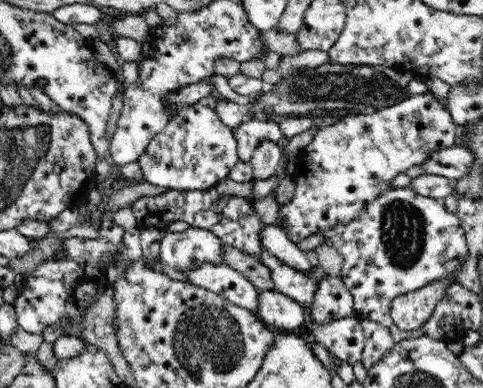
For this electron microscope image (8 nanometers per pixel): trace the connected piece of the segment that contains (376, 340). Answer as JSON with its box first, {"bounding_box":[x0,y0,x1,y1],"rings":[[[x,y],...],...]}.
{"bounding_box":[362,321,396,372],"rings":[[[362,321],[364,330],[364,351],[362,354],[363,368],[369,372],[381,358],[385,357],[396,345],[389,329],[379,323]]]}

